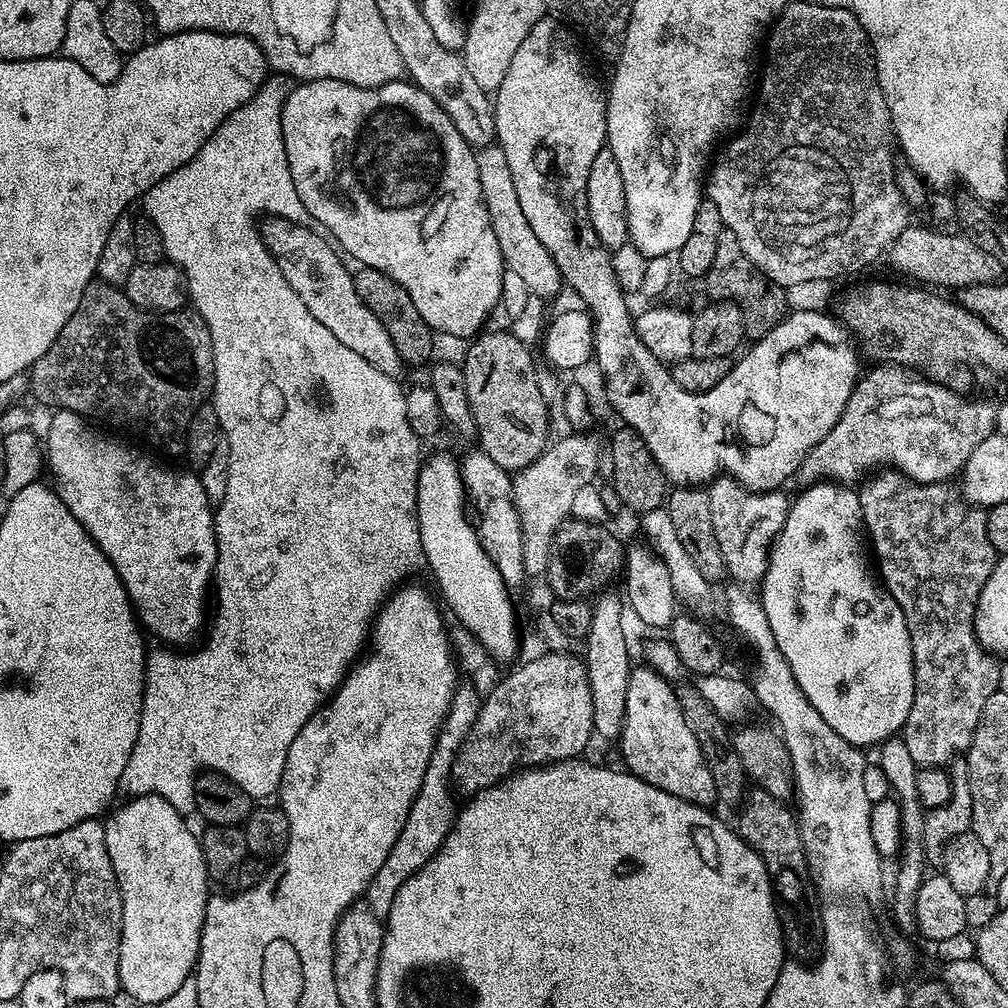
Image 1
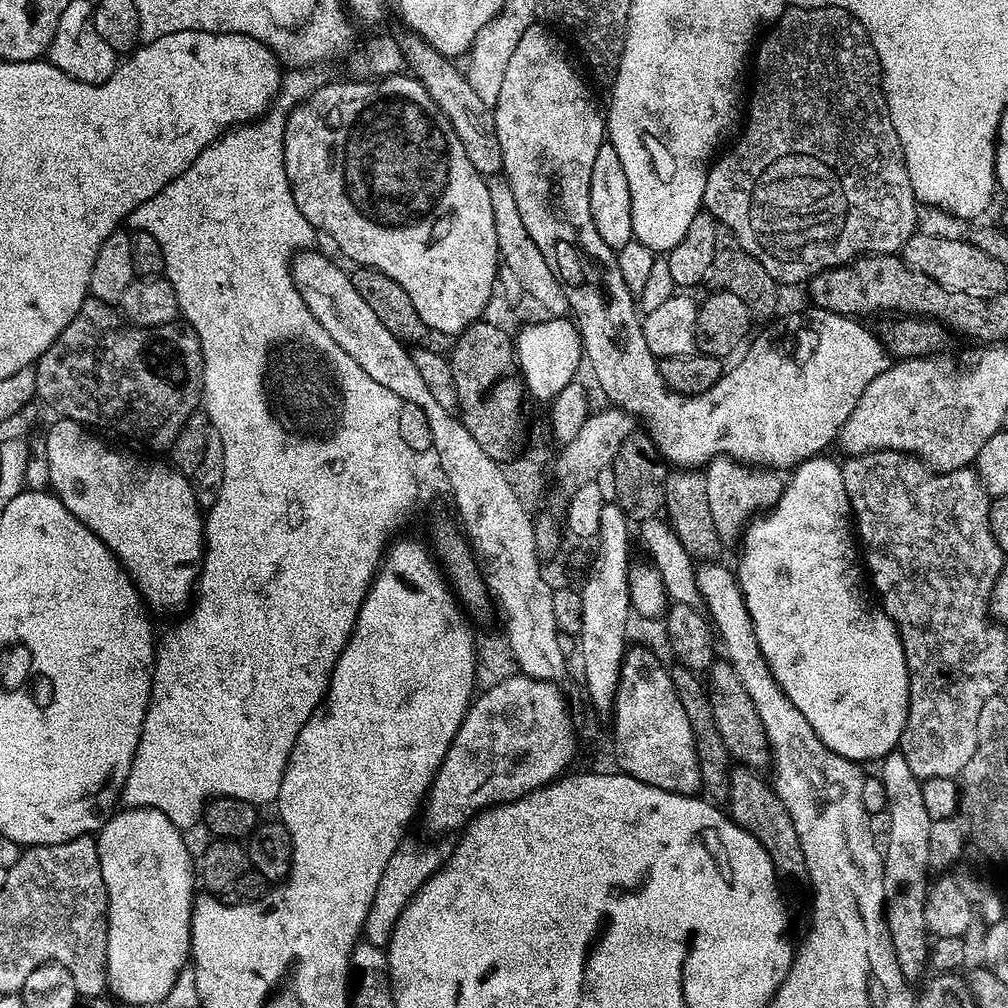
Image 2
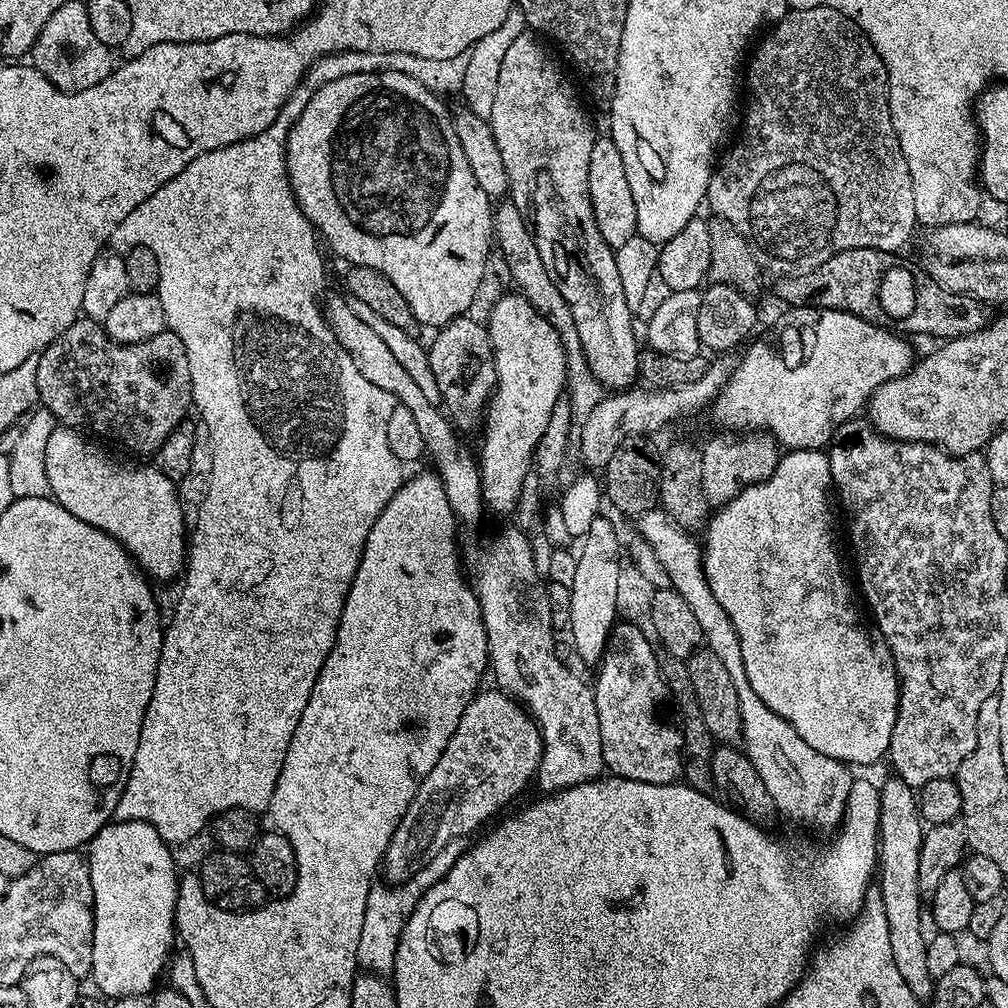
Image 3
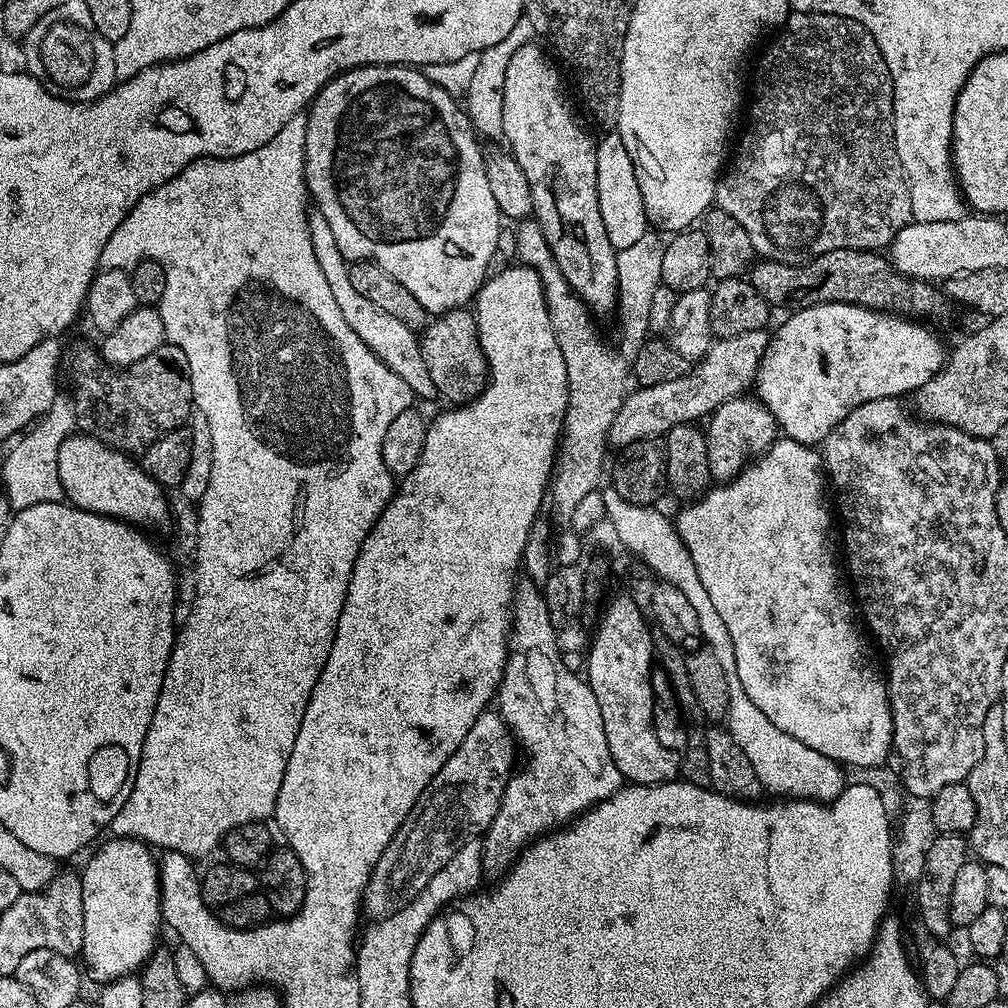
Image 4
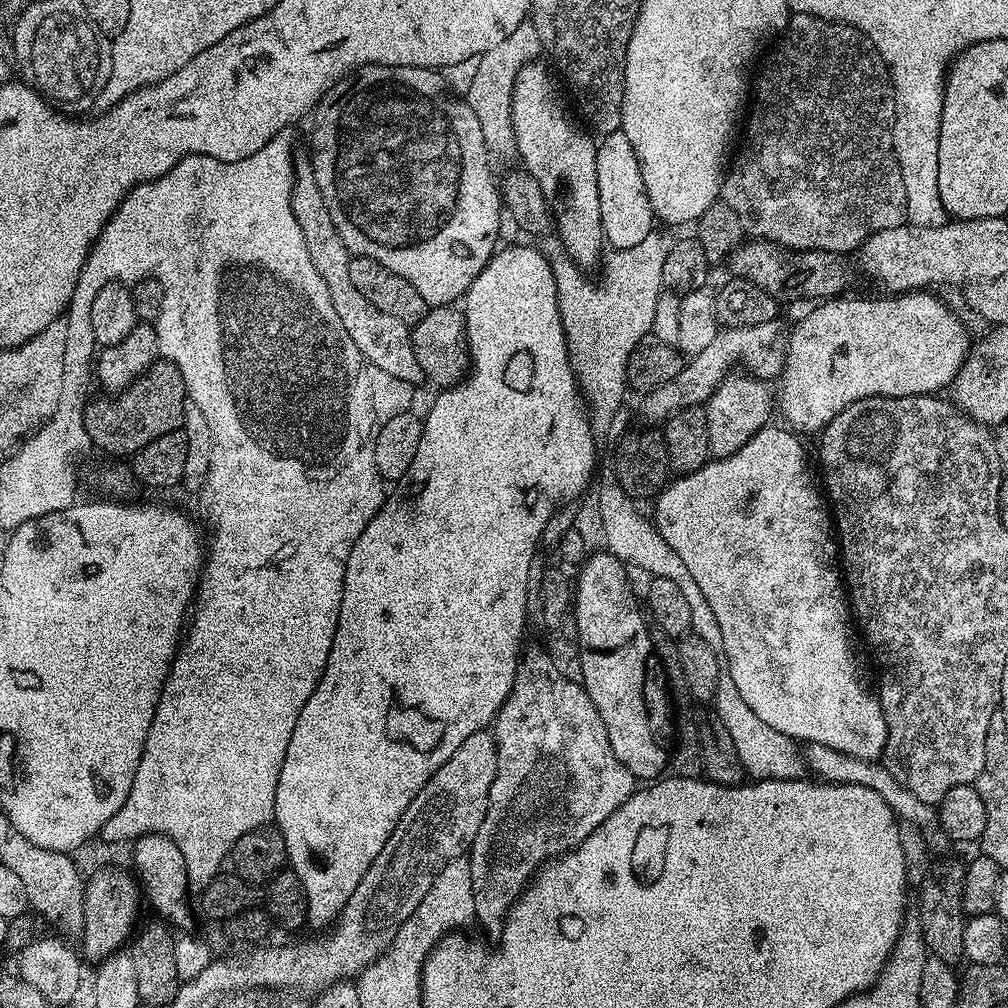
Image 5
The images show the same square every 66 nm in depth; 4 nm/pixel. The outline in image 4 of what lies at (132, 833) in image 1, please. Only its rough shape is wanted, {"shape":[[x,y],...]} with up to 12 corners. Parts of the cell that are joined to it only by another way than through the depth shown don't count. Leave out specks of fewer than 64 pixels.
{"shape":[[108,838],[79,873],[82,964],[99,982],[158,947],[160,866]]}

